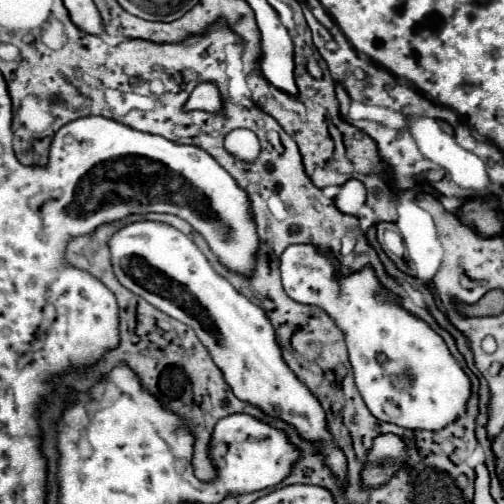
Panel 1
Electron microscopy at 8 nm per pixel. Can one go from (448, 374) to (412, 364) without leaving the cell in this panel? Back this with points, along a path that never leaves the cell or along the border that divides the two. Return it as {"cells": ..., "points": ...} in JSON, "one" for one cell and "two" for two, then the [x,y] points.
{"cells":"one","points":[[430,375]]}

